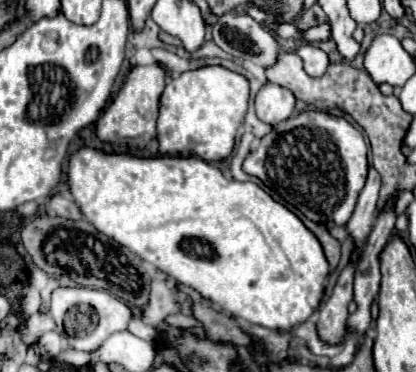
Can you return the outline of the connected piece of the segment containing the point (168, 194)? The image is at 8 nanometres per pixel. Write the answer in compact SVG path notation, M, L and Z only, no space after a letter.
M80 148L78 152L74 152L70 156L70 170L68 170L68 182L70 182L70 192L72 198L76 200L76 204L80 206L84 218L94 224L94 228L98 228L98 232L106 234L108 238L116 240L118 244L130 248L138 258L150 262L152 266L156 266L158 270L166 272L168 276L172 276L176 282L194 288L202 298L210 300L214 306L222 308L226 314L234 316L234 318L242 318L250 324L258 324L276 332L290 332L294 330L294 326L304 324L306 320L310 320L310 316L318 310L322 296L324 296L324 282L328 278L330 266L328 260L324 256L322 244L320 240L302 224L302 220L290 212L286 206L282 206L280 202L272 200L258 184L254 182L238 182L238 180L228 180L216 166L196 158L196 156L158 156L158 158L136 158L136 156L122 156L122 154L104 154L92 148Z

